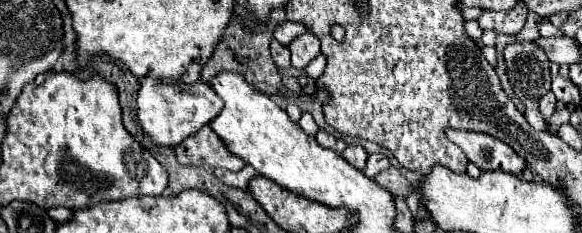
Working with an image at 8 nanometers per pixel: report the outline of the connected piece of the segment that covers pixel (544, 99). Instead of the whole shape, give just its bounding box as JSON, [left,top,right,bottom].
[538,91,556,117]

